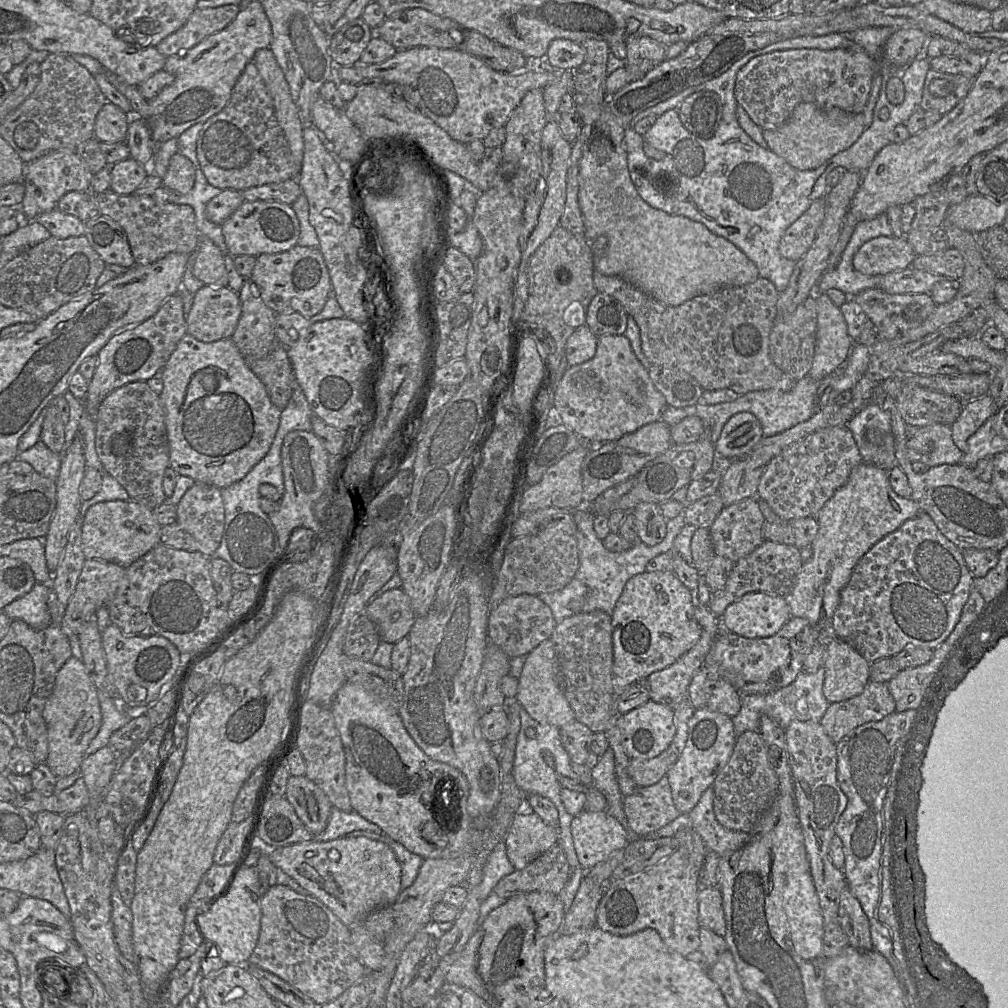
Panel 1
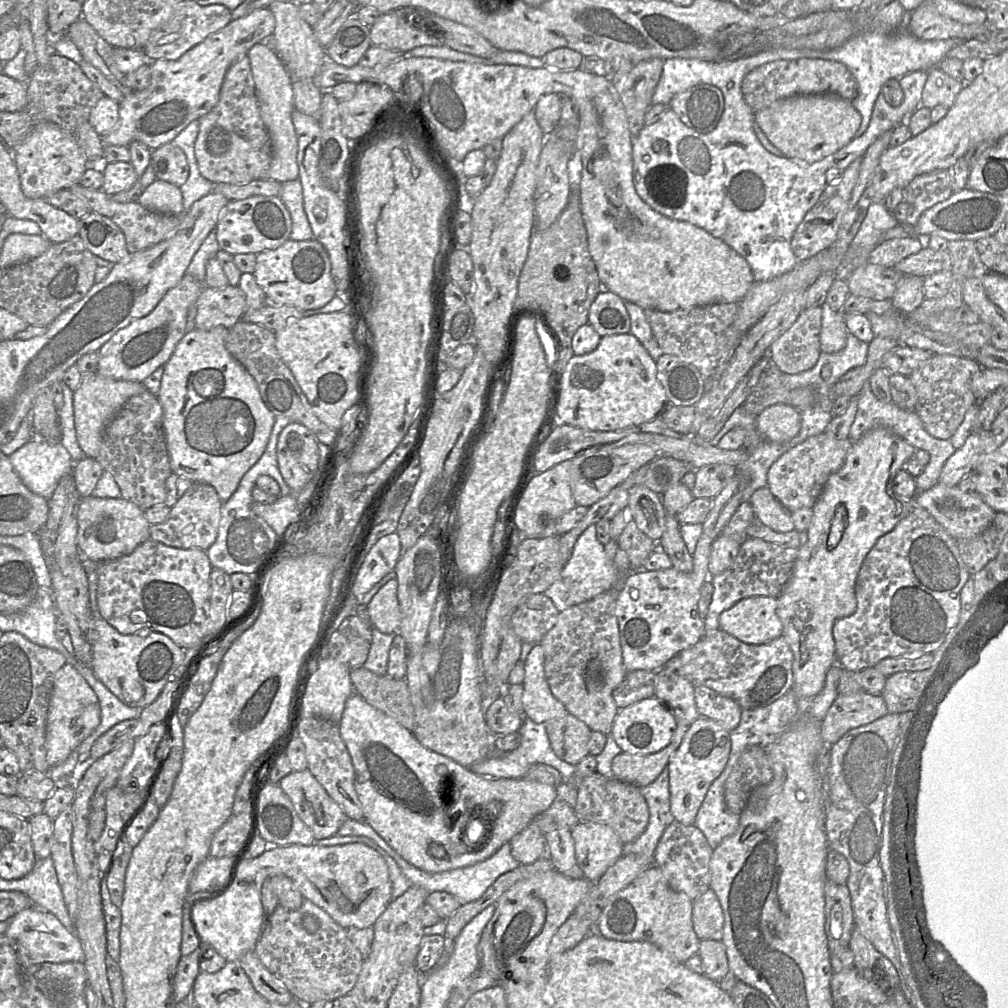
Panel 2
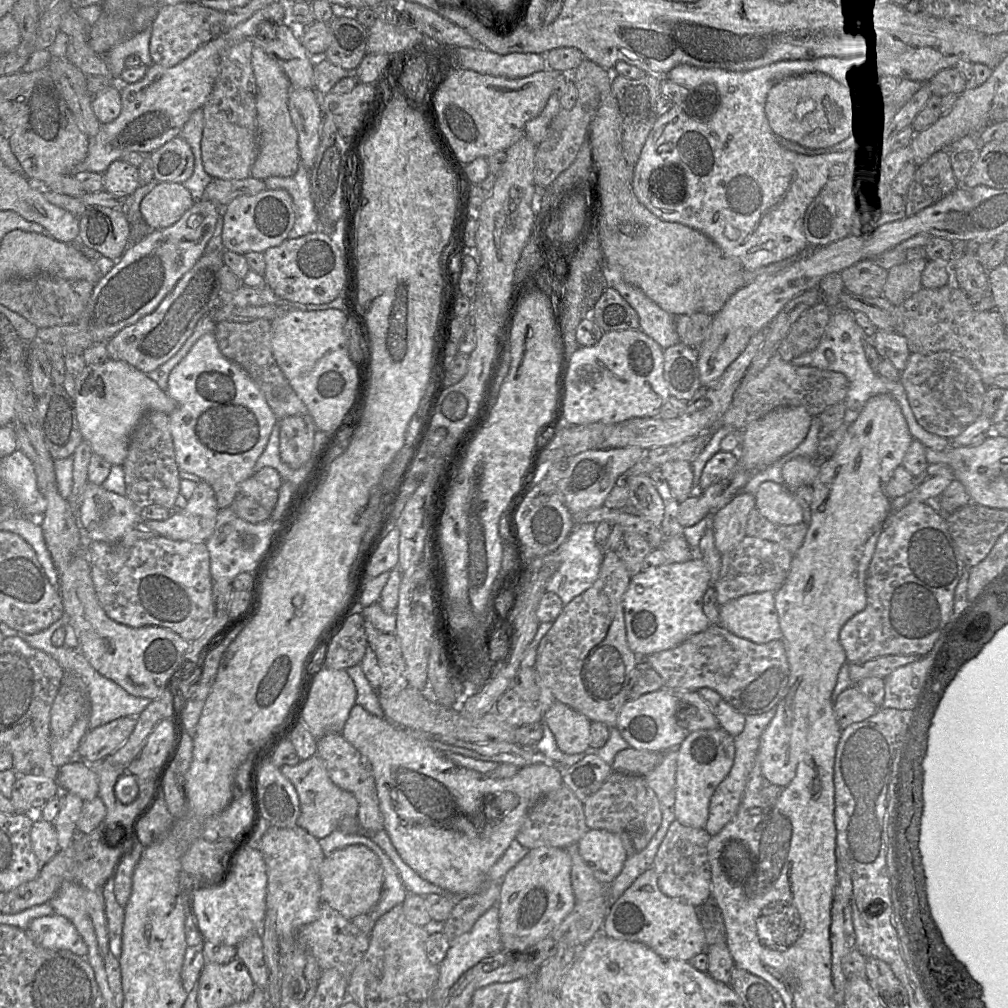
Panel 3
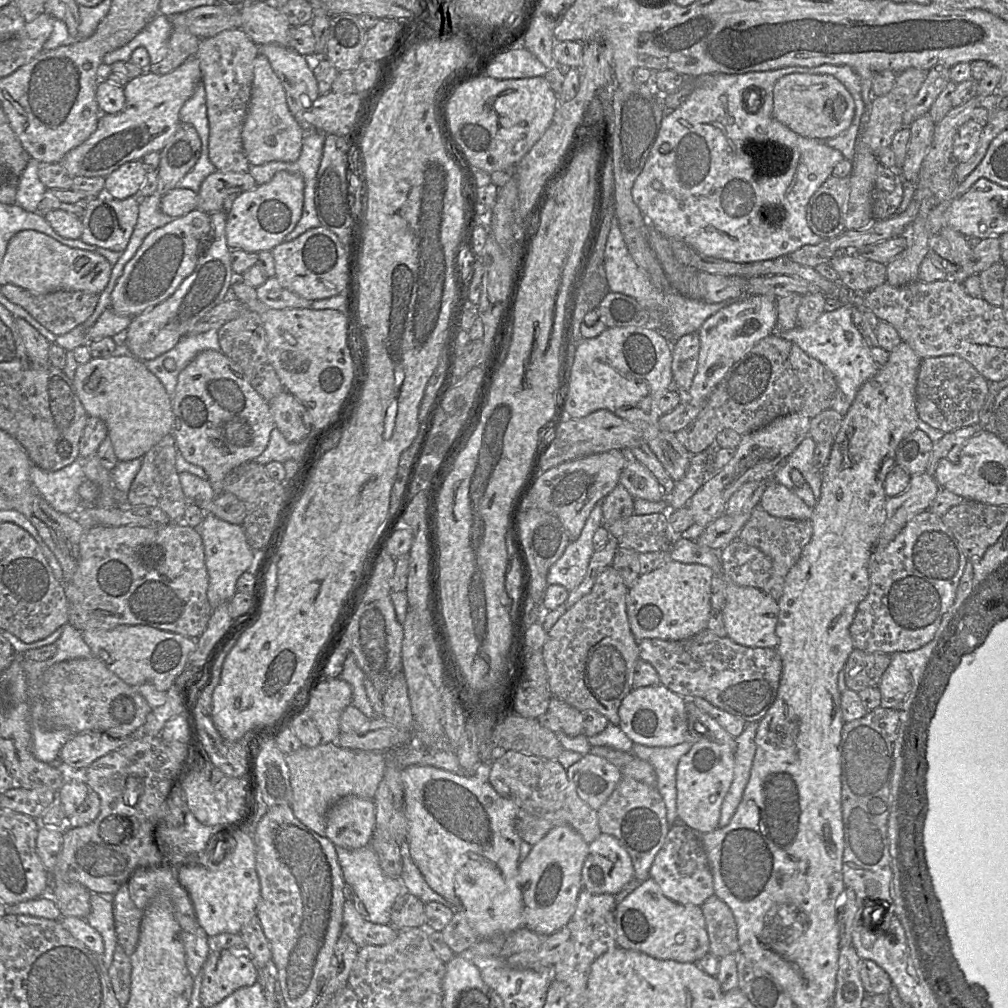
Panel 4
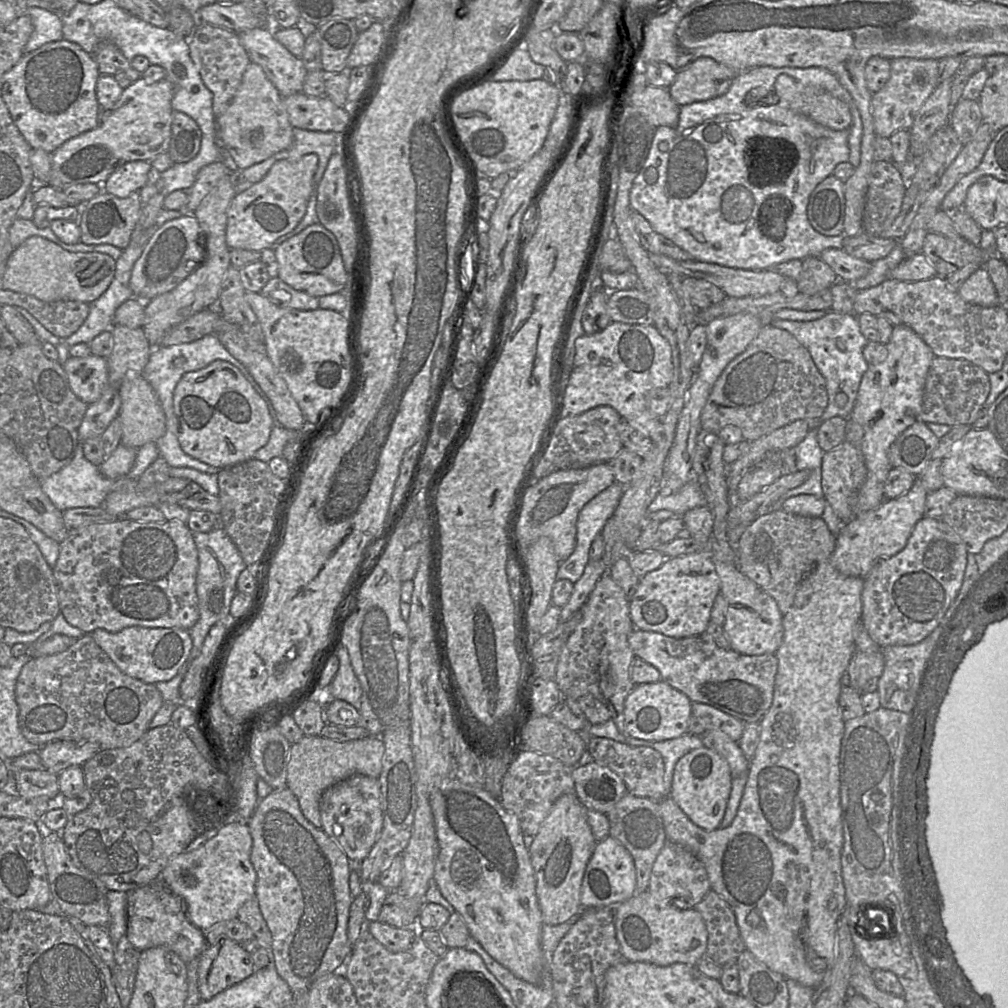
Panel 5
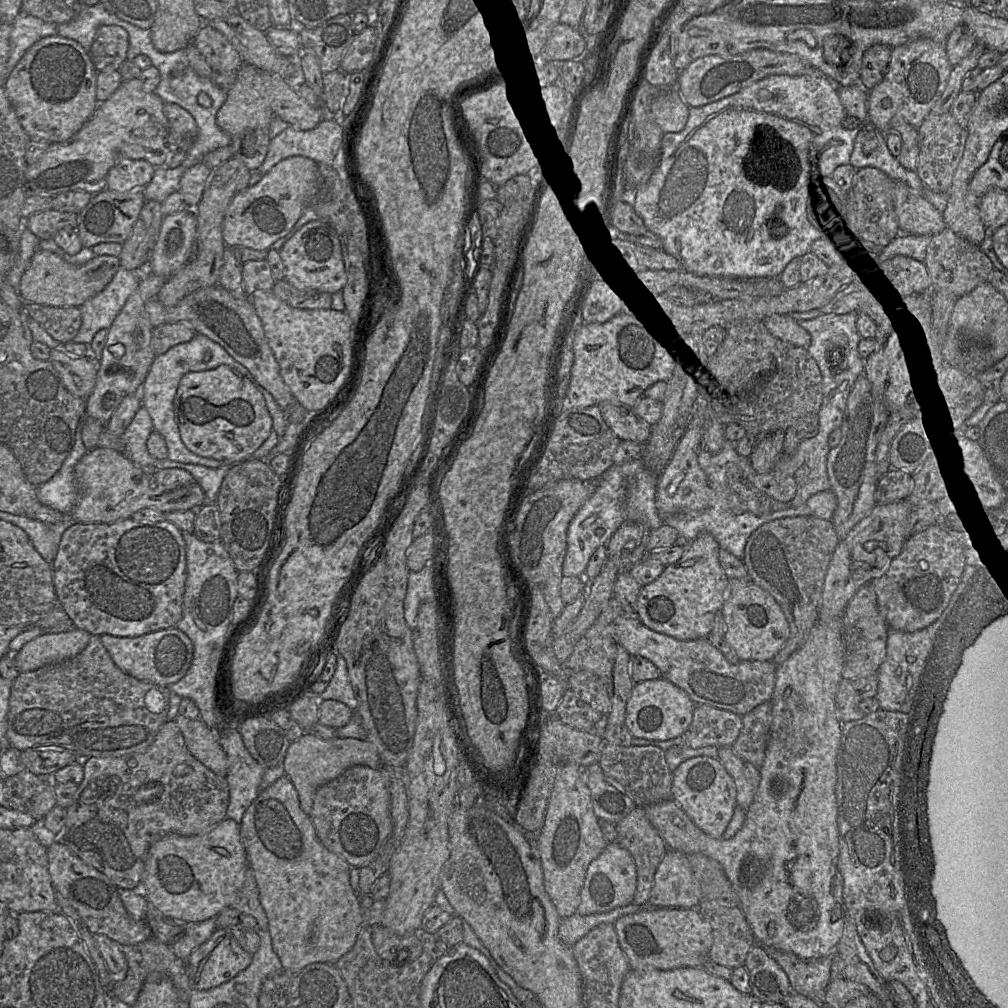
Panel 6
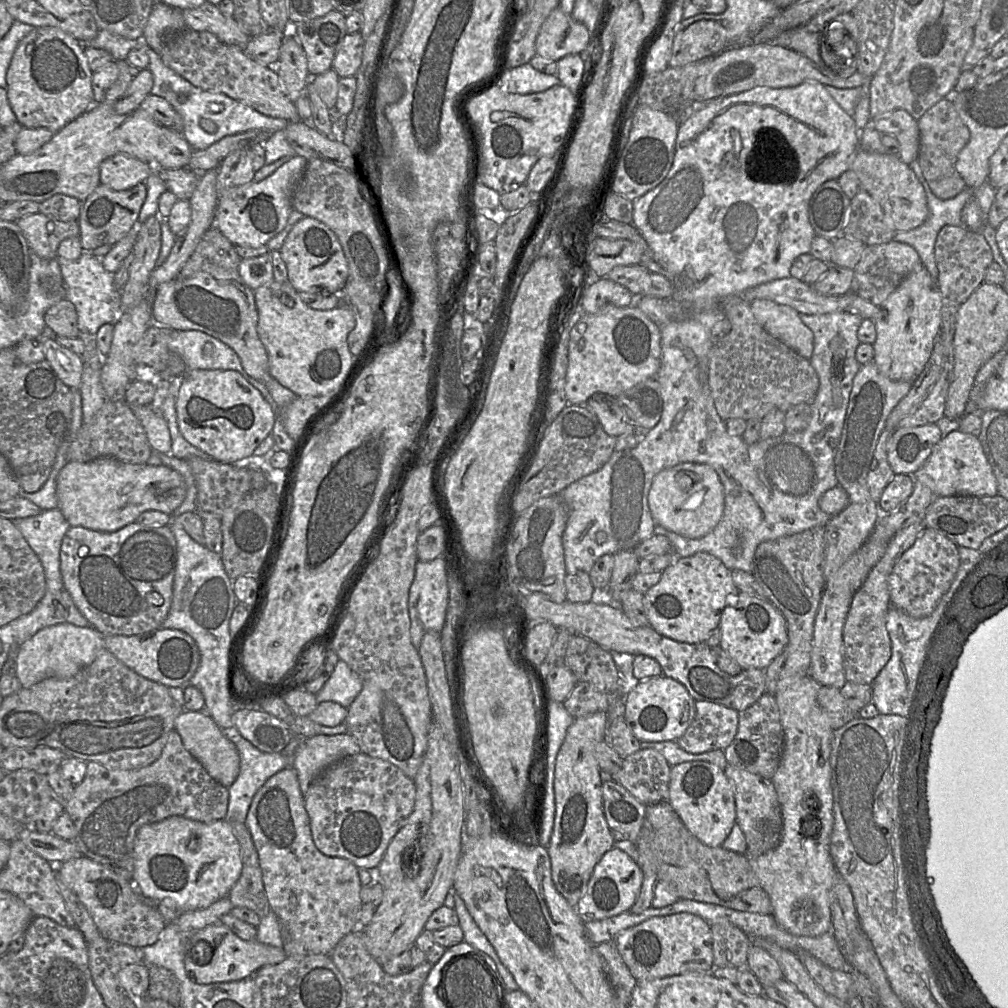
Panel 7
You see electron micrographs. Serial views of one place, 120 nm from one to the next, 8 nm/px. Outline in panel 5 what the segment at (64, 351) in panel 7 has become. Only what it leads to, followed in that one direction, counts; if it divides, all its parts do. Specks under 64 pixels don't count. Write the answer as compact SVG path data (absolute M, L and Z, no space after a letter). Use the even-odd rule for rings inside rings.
M90 355L85 358L70 356L62 365L70 387L83 402L96 402L108 385L106 358Z

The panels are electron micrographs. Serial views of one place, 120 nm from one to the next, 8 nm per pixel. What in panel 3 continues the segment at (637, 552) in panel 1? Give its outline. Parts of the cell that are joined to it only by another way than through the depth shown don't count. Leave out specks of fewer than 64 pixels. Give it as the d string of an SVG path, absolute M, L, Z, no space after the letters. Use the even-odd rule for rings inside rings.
M595 523L574 526L566 541L554 551L559 555L559 567L548 580L545 591L557 594L564 606L592 587L598 578L604 552L595 542L596 529Z

